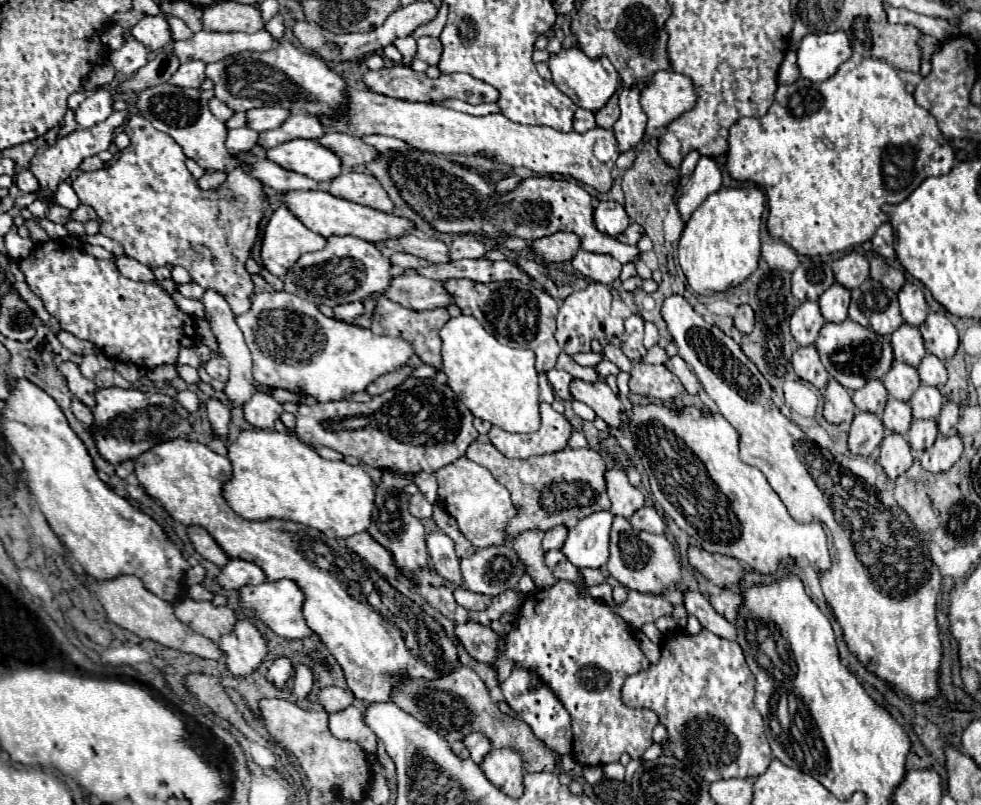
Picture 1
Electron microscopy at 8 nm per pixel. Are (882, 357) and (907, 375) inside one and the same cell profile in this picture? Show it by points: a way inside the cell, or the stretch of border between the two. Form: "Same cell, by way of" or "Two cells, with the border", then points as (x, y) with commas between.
Two cells, with the border (882, 380), (884, 378), (884, 375), (886, 375), (886, 373), (888, 373), (888, 371), (890, 370), (890, 367), (892, 366), (892, 363), (895, 360)

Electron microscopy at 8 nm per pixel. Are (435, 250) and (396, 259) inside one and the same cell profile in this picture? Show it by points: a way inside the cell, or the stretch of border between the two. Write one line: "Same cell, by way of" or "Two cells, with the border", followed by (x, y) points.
Two cells, with the border (398, 252), (409, 253), (410, 255), (420, 257), (421, 260), (428, 261), (429, 264)

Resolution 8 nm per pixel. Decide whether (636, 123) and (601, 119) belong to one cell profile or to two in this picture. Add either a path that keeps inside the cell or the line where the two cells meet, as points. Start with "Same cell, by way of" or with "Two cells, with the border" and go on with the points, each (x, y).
Two cells, with the border (612, 130), (614, 123), (618, 121), (621, 113), (618, 92)

